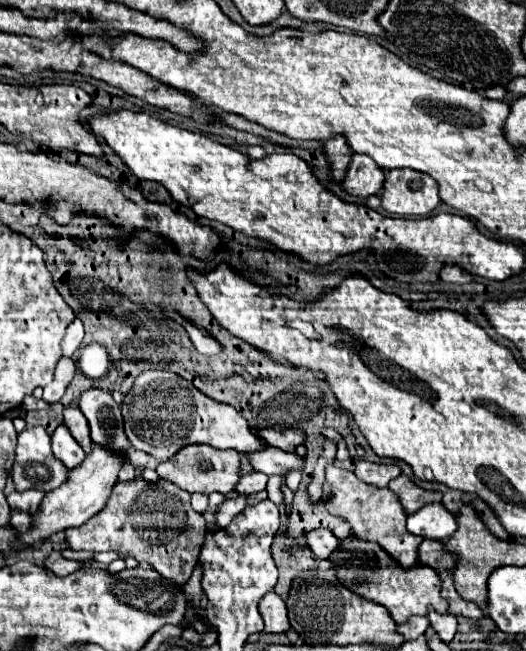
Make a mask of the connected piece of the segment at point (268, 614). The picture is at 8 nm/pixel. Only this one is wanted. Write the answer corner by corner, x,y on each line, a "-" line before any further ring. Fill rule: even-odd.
274,591
264,595
264,599
260,601
260,615
264,619
266,633
288,631
288,627
290,627
288,615
286,615
286,603

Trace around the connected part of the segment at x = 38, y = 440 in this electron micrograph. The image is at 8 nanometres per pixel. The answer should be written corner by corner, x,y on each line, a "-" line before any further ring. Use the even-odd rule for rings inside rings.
42,427
18,433
16,459
12,469
16,491
38,489
50,493
68,479
68,469
52,455
50,435

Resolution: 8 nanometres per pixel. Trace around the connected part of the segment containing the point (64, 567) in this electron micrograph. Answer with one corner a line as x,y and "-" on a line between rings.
54,551
50,553
50,557
46,559
46,567
50,571
54,571
56,575
68,575
68,573
74,573
82,567
82,561
72,561
72,559
66,559
62,557
62,553

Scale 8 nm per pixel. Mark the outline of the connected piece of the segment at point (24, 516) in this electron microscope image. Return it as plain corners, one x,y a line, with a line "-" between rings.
12,511
10,523
18,531
28,531
28,527
32,527
32,515
30,513
22,513
22,511

